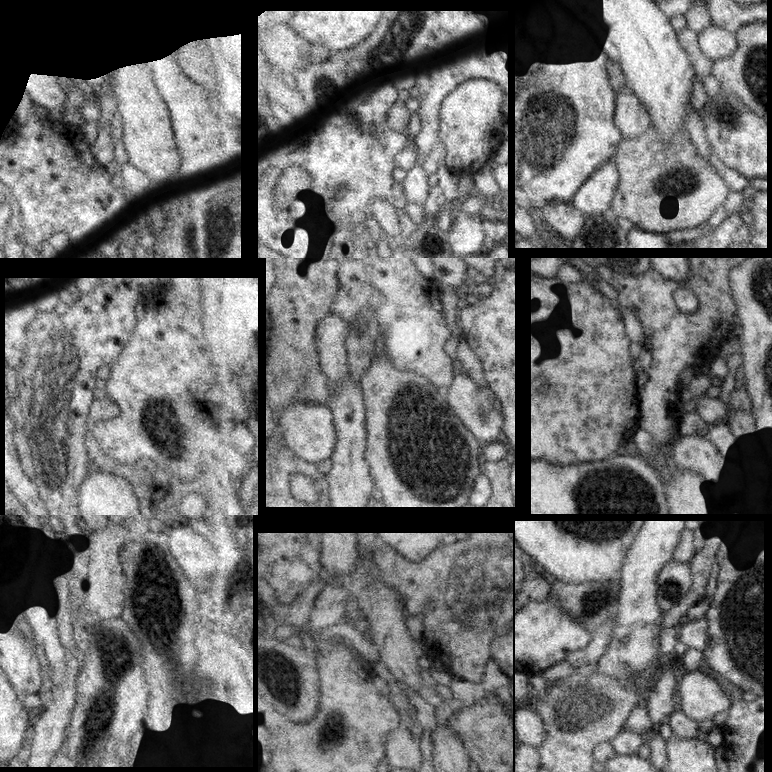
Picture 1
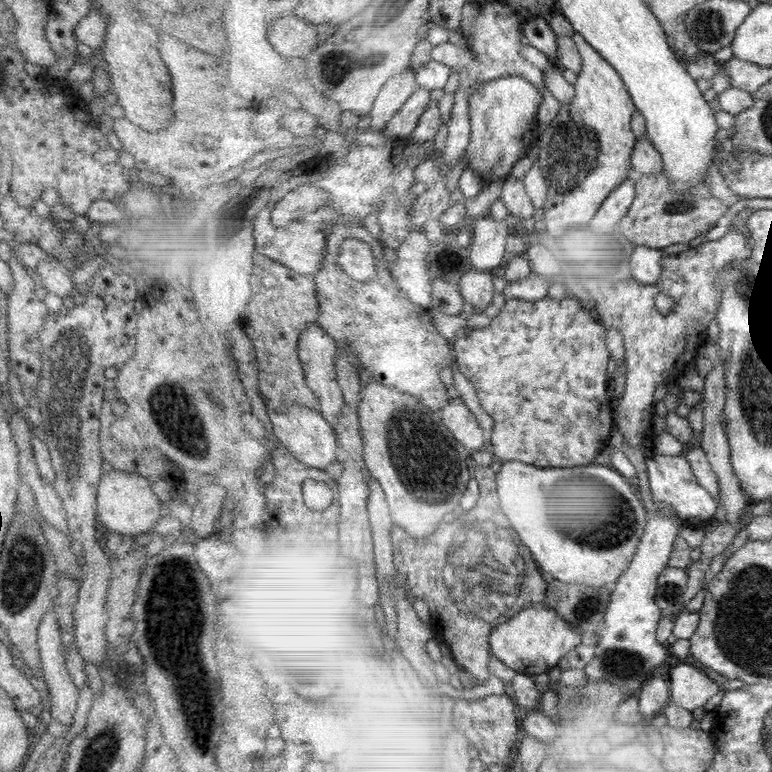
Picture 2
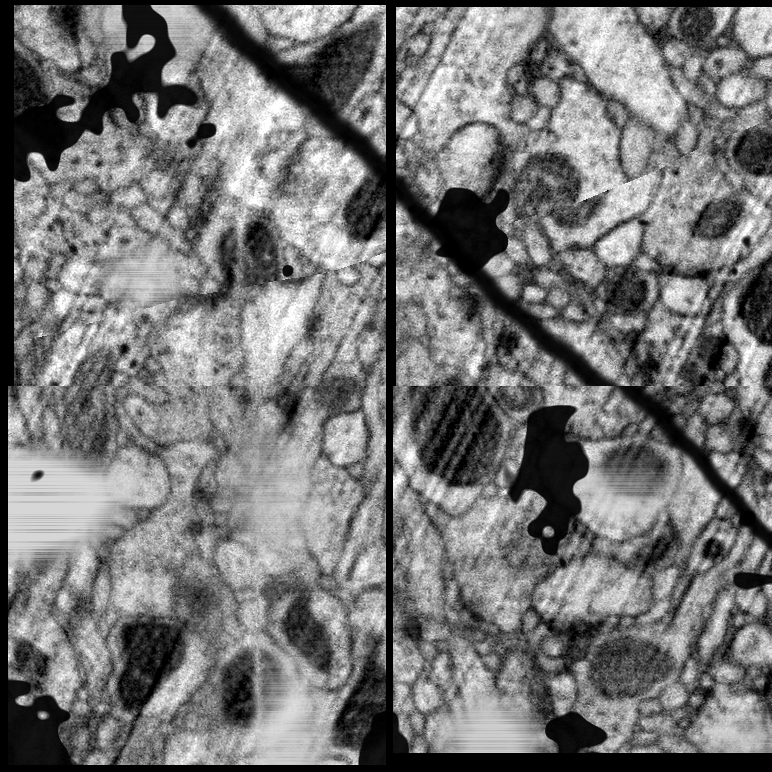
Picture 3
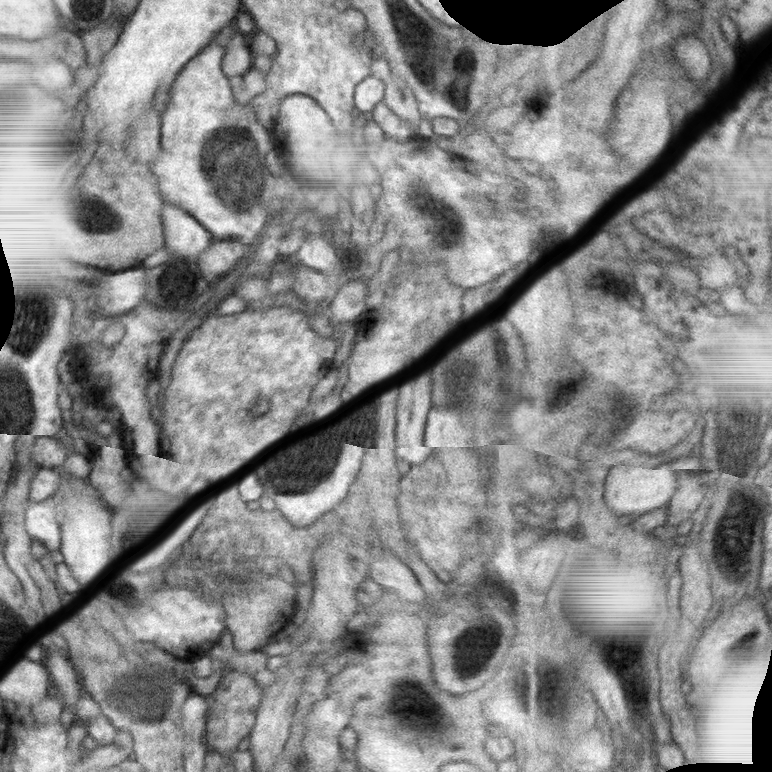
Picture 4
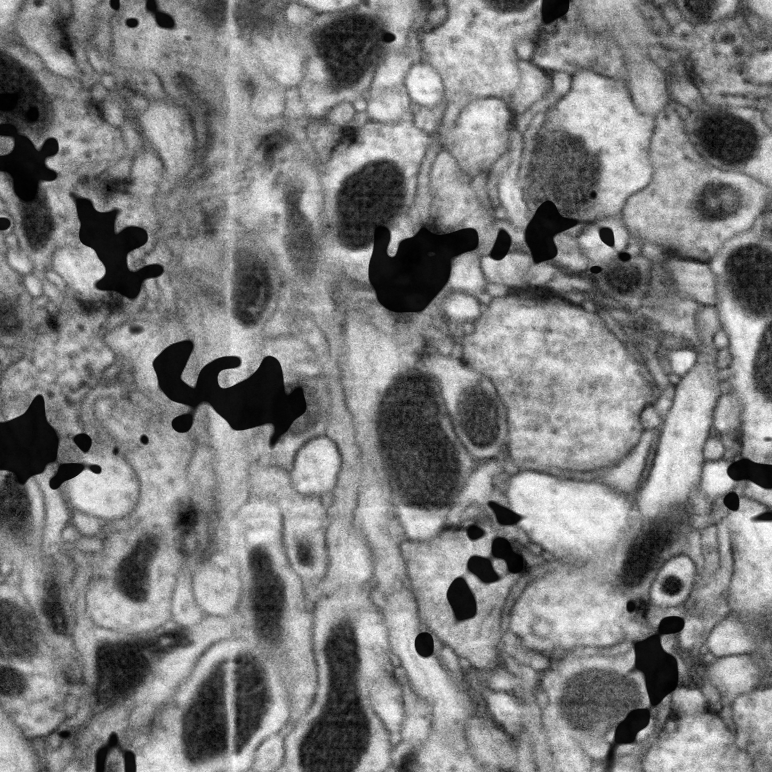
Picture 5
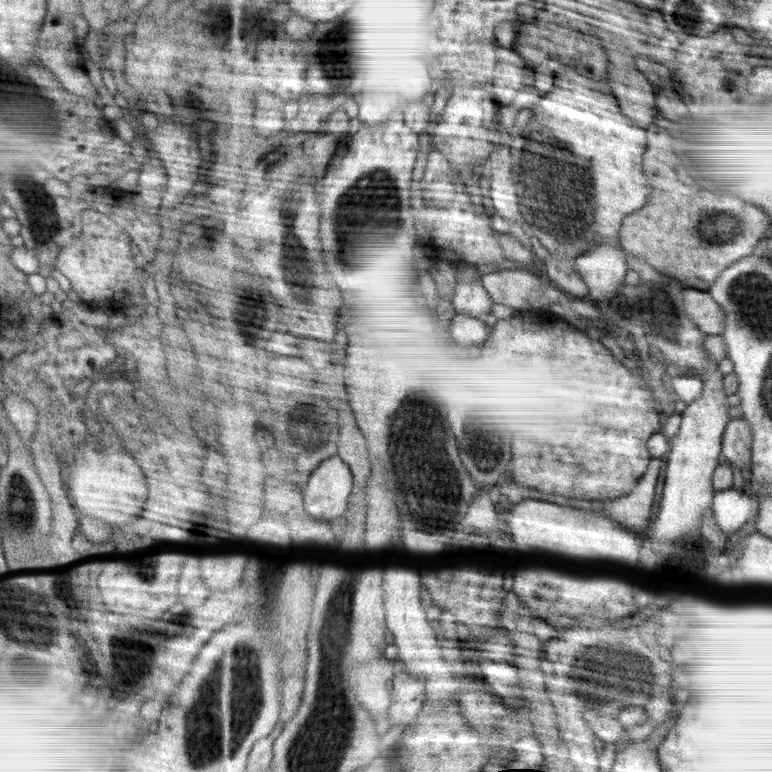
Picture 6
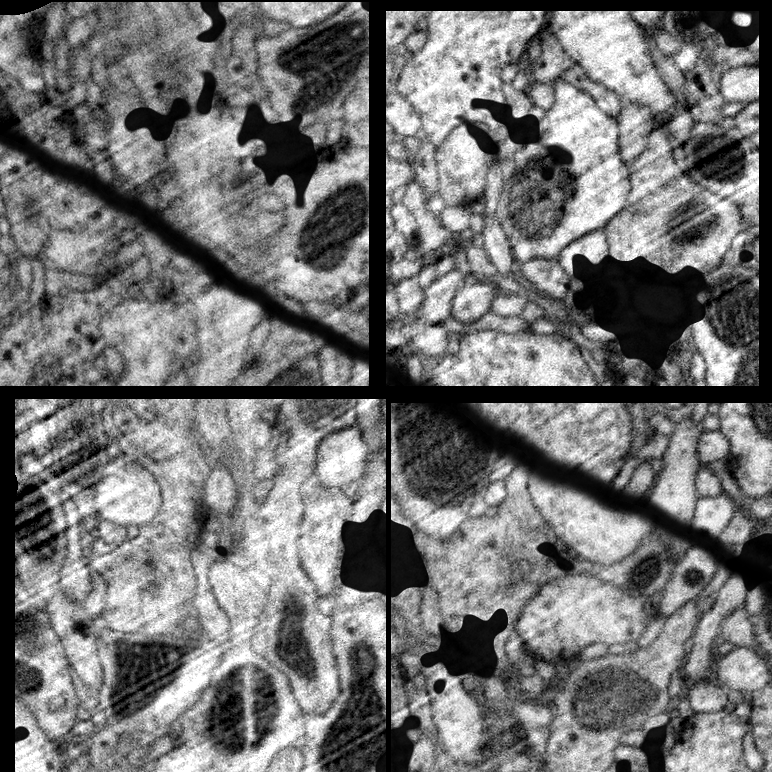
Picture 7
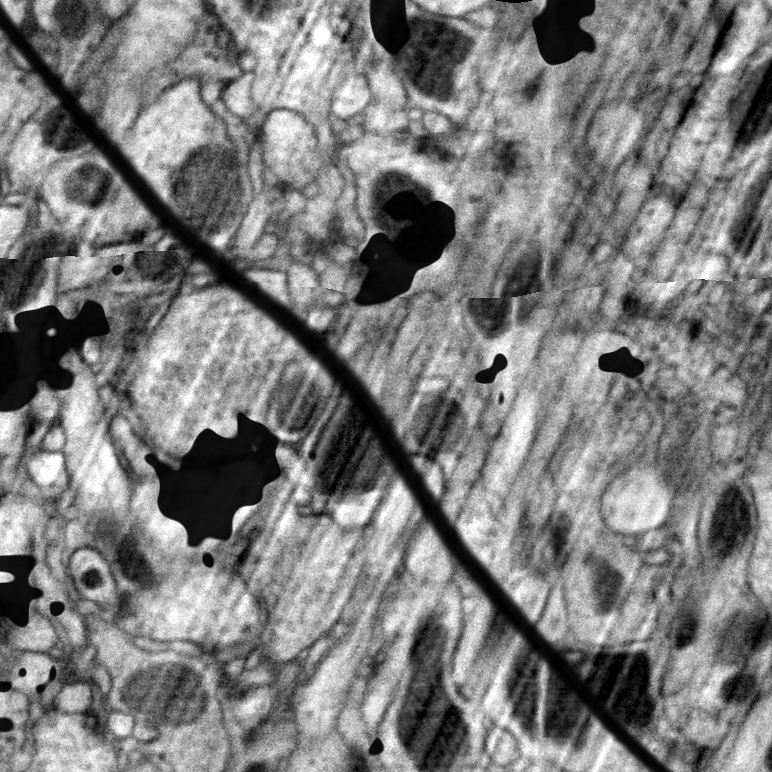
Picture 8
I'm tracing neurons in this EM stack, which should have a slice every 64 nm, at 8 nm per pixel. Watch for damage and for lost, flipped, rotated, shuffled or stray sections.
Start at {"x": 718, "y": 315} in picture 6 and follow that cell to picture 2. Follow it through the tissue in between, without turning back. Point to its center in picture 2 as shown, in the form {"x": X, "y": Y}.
{"x": 646, "y": 265}

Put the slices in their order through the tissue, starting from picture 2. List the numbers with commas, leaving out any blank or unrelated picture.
2, 1, 4, 3, 7, 8, 5, 6

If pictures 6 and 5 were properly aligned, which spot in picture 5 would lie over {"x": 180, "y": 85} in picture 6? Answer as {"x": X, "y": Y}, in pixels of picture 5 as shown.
{"x": 171, "y": 66}

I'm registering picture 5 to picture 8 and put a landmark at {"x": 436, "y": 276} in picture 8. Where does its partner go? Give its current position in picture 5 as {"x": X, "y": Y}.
{"x": 335, "y": 263}

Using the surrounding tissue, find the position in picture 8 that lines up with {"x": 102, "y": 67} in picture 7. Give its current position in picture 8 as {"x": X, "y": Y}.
{"x": 654, "y": 52}

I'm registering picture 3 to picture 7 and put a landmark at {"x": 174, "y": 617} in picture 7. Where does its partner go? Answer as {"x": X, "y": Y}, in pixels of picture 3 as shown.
{"x": 181, "y": 599}

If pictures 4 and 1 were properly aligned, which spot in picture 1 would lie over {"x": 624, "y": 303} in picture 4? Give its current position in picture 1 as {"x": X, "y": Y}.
{"x": 151, "y": 315}

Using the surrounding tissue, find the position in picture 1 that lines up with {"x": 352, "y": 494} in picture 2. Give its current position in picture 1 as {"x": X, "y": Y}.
{"x": 346, "y": 488}

